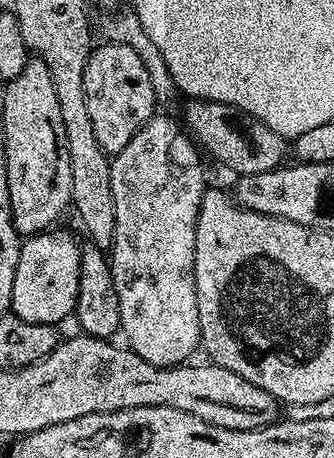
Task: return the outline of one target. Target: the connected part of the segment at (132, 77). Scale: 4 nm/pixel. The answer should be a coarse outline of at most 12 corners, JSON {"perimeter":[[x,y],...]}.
{"perimeter":[[97,44],[86,111],[115,155],[157,112],[134,47]]}

